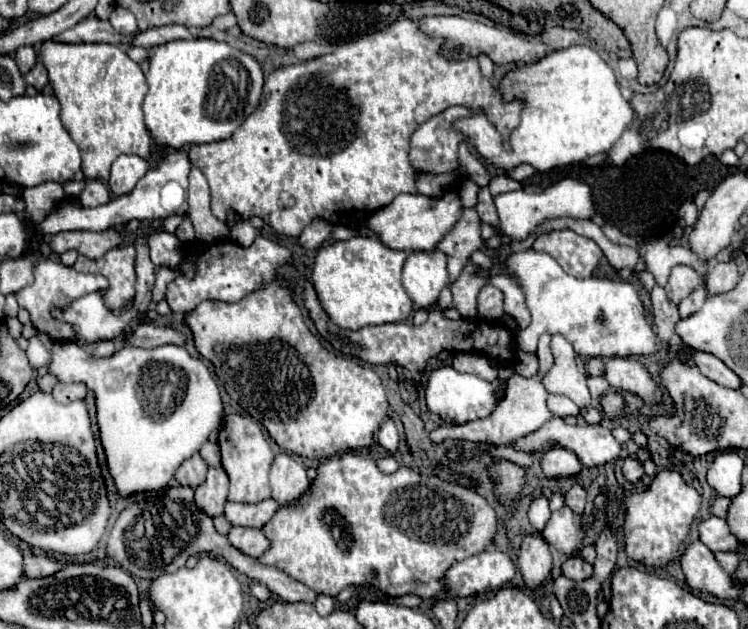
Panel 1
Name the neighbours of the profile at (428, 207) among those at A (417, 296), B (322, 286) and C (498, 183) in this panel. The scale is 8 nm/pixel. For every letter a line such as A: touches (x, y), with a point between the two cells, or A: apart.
A: touches (420, 250)
B: touches (388, 246)
C: apart

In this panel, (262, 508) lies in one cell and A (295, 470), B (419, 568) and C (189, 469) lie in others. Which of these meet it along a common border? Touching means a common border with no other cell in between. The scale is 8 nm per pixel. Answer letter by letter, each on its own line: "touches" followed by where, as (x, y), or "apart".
A: touches (276, 500)
B: touches (271, 517)
C: apart

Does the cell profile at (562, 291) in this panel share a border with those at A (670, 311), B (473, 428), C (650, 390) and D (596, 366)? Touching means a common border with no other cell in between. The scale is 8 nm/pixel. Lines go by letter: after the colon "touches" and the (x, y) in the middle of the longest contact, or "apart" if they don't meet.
A: touches (656, 332)
B: touches (539, 337)
C: touches (619, 356)
D: touches (594, 356)

